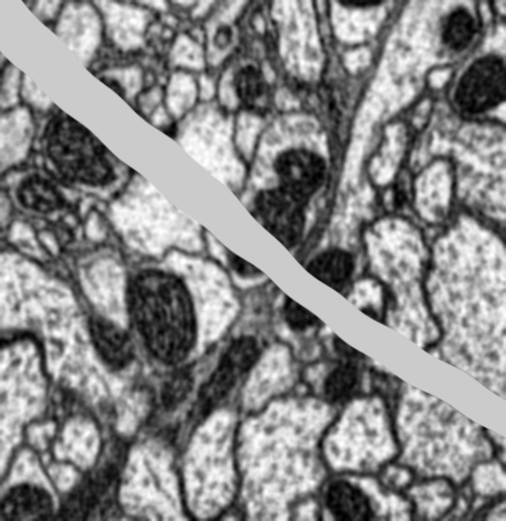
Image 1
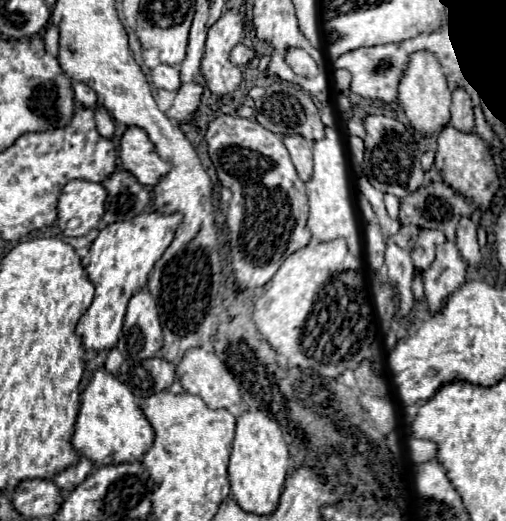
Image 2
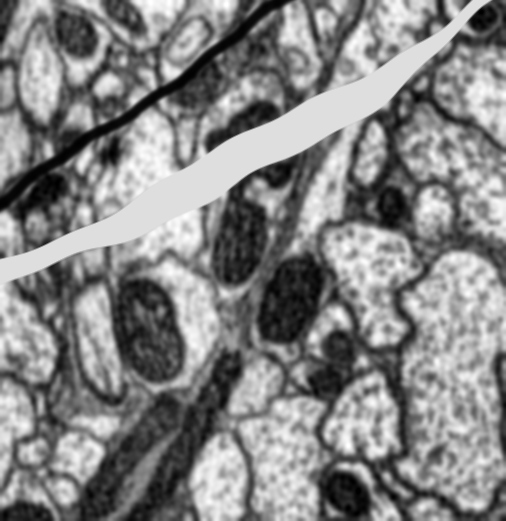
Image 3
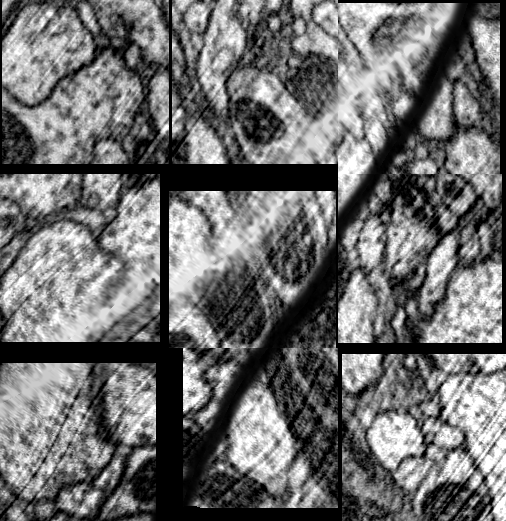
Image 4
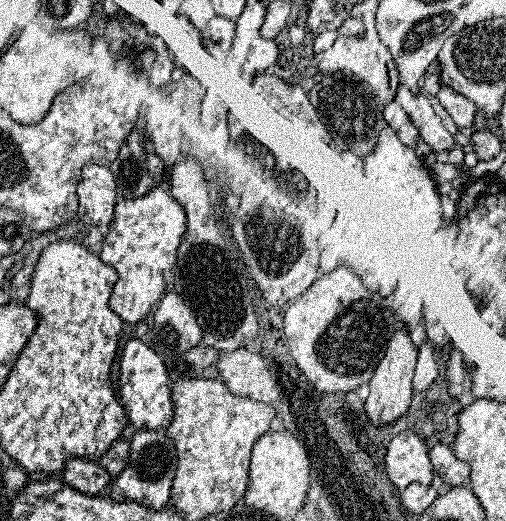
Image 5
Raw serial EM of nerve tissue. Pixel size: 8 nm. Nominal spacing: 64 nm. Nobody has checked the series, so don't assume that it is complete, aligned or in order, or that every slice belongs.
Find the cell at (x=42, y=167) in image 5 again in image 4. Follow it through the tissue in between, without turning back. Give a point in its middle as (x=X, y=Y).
(x=44, y=152)

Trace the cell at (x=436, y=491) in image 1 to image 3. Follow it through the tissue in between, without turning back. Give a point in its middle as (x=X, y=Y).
(x=432, y=514)

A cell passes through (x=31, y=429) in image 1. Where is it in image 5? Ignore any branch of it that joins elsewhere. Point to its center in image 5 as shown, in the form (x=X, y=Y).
(x=453, y=472)

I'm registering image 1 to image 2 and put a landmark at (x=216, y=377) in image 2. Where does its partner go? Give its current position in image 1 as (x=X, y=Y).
(x=257, y=376)

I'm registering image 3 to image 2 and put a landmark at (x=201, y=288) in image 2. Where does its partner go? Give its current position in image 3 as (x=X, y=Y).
(x=273, y=297)

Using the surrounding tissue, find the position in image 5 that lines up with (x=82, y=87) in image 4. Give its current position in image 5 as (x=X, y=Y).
(x=78, y=109)

